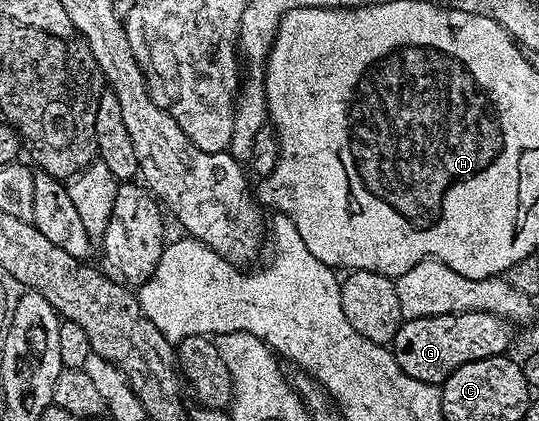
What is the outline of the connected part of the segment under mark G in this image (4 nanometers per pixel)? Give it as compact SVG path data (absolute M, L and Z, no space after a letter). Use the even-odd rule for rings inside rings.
M486 312L407 318L392 341L394 359L408 376L421 382L441 384L464 364L505 355L509 351L506 349L510 346L510 330L511 323Z

